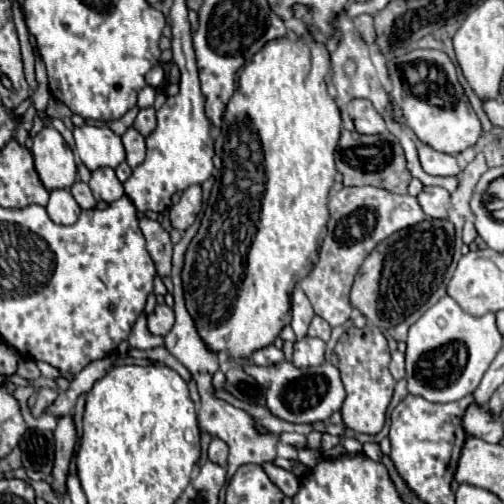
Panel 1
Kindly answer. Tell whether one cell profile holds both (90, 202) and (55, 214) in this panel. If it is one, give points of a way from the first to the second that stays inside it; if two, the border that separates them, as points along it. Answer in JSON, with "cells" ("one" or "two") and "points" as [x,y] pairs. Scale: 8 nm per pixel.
{"cells":"two","points":[[69,189],[72,196],[75,198],[76,202],[79,204],[82,210]]}

